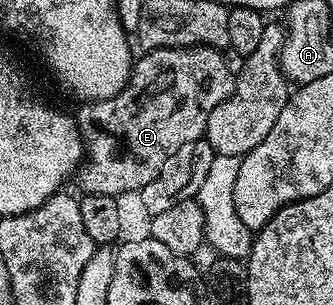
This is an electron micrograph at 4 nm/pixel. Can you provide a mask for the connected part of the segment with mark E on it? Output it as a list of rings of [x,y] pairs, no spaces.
[[[152,48],[140,60],[138,57],[134,61],[131,76],[117,95],[80,107],[83,109],[77,119],[77,132],[89,161],[78,173],[79,184],[84,188],[82,191],[116,198],[122,197],[122,192],[138,193],[139,189],[149,186],[157,174],[161,174],[161,166],[165,166],[181,146],[204,139],[209,114],[213,114],[213,110],[221,106],[221,102],[225,102],[235,89],[236,73],[233,68],[231,72],[223,56],[226,55],[217,48]]]

